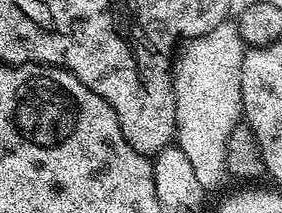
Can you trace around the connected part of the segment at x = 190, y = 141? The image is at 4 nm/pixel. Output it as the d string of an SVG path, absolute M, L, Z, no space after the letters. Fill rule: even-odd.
M232 20L219 22L213 30L195 35L189 42L174 62L175 141L190 160L200 185L212 192L226 179L226 140L242 118L242 60L246 47Z

